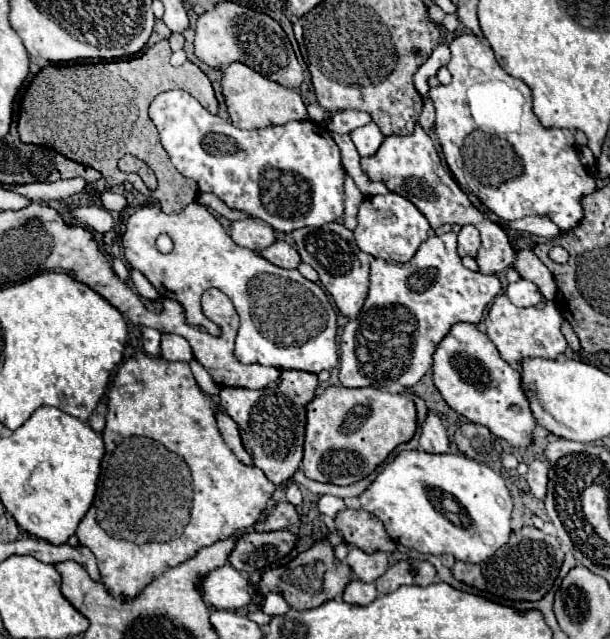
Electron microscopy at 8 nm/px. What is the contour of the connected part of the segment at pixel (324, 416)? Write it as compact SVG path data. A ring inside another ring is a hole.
M331 385L307 403L303 473L321 483L351 485L367 477L387 455L415 433L415 405L407 395L393 395L377 387L349 389Z

